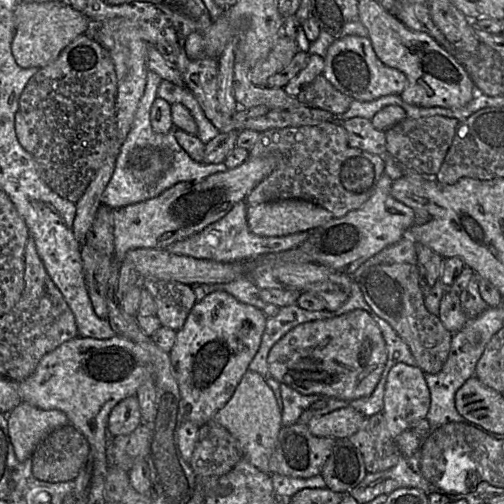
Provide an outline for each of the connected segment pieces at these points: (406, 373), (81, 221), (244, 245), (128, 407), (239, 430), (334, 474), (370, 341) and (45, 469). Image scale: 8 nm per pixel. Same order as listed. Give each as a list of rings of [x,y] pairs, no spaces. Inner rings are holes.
[[[395,363],[390,367],[386,376],[382,413],[392,437],[396,438],[402,432],[412,430],[415,423],[427,416],[430,405],[431,394],[426,373],[422,369],[405,363]]]
[[[113,155],[106,159],[83,196],[75,203],[76,215],[73,222],[73,232],[82,243],[85,243],[87,233],[102,206],[102,195],[113,175],[116,159],[117,156]]]
[[[246,201],[236,203],[234,207],[220,220],[210,224],[202,231],[176,241],[165,250],[173,254],[190,256],[198,259],[209,259],[218,262],[235,262],[261,257],[270,253],[287,251],[299,247],[309,238],[313,230],[307,230],[286,236],[259,236],[252,233],[247,223]]]
[[[136,395],[119,402],[111,411],[108,420],[108,434],[111,438],[130,434],[142,424],[139,401]]]
[[[249,369],[230,400],[215,413],[212,421],[225,427],[235,437],[240,447],[241,460],[249,461],[259,470],[268,473],[269,459],[284,425],[280,403],[265,376]]]
[[[336,439],[335,446],[321,473],[326,487],[348,493],[368,474],[361,452],[348,439]]]
[[[362,309],[300,324],[276,342],[267,356],[269,374],[278,382],[306,395],[345,401],[370,396],[380,381],[387,360],[382,332],[373,317]]]
[[[67,424],[49,433],[29,458],[36,478],[55,483],[77,478],[89,461],[89,453],[87,438]]]

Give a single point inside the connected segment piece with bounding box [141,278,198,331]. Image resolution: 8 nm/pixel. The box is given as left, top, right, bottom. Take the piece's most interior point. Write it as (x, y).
(174, 300)

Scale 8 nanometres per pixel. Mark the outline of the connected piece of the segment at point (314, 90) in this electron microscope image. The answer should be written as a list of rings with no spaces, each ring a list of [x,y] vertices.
[[[323,75],[317,76],[296,98],[308,107],[326,110],[335,116],[345,113],[353,101],[337,90]]]

